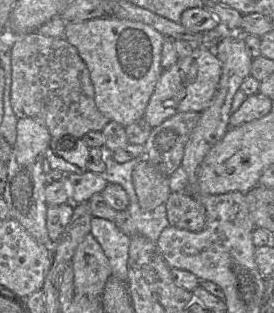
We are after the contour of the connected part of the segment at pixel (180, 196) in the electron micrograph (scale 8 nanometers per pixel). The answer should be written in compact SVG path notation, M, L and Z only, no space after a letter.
M172 192L165 203L170 226L191 232L202 231L206 224L206 211L189 192Z

